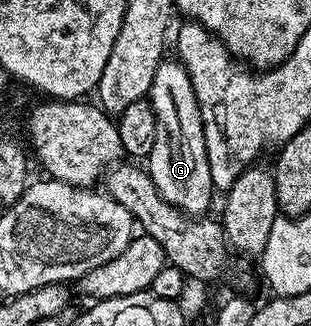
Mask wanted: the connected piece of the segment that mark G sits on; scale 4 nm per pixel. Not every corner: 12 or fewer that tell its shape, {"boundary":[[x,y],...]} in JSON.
{"boundary":[[161,61],[146,169],[170,205],[200,216],[214,195],[186,68]]}

